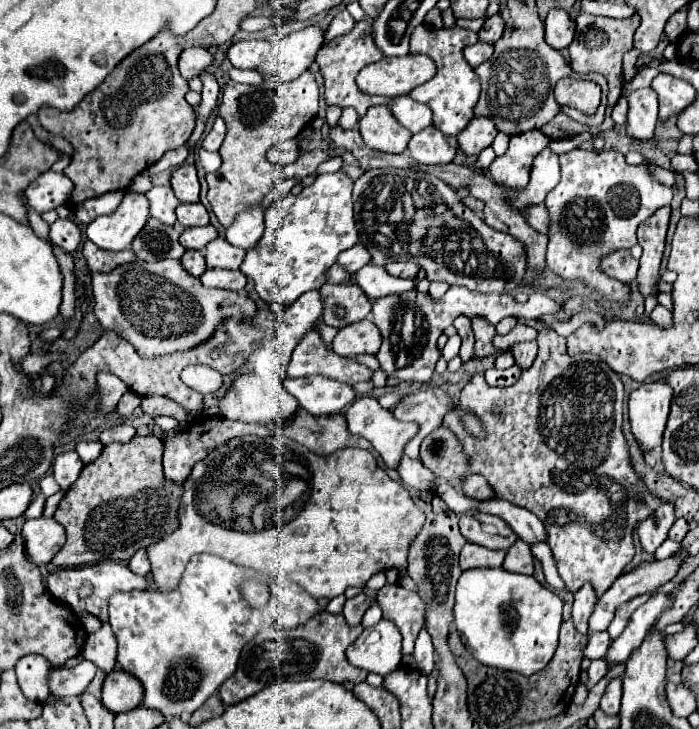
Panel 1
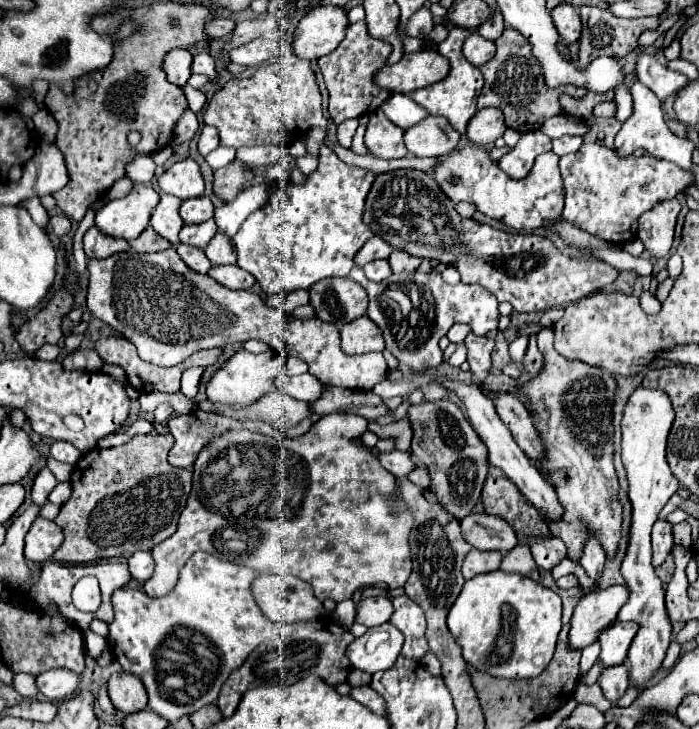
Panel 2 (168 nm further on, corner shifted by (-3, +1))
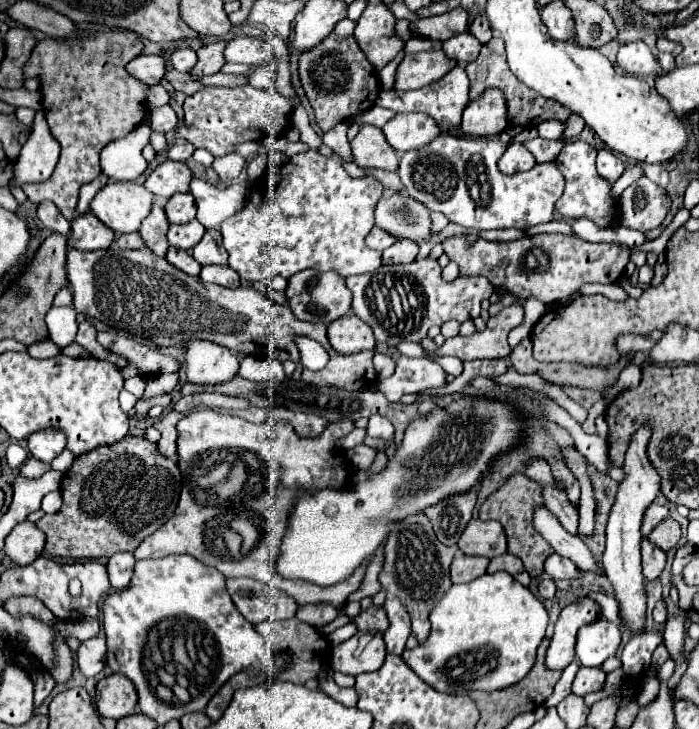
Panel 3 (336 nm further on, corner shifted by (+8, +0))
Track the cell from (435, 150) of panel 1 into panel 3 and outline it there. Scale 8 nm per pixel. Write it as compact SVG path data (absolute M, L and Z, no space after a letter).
M394 114L382 132L396 152L408 152L430 144L440 134L440 128L428 114Z

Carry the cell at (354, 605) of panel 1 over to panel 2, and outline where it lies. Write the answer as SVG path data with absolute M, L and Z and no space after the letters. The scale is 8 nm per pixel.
M367 597L357 603L357 623L363 623L365 627L377 627L381 623L387 623L393 613L393 605L387 597Z

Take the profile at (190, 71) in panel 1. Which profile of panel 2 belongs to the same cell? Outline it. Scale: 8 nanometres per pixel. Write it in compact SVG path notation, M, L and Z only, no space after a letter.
M175 49L175 51L167 53L167 57L163 61L163 71L167 73L171 83L183 87L187 83L187 79L191 77L191 61L193 61L191 51Z

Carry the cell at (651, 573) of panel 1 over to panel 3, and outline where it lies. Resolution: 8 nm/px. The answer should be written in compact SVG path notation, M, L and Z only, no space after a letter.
M580 598L560 612L554 636L550 640L550 648L546 652L546 666L550 670L564 670L576 658L576 632L584 624L594 622L598 614L600 606L592 598Z

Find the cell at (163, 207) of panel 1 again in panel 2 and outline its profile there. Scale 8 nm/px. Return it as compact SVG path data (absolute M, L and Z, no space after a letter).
M161 193L161 201L151 215L151 227L161 237L165 237L175 245L179 245L179 231L183 227L183 221L179 217L179 205L181 205L181 199Z

